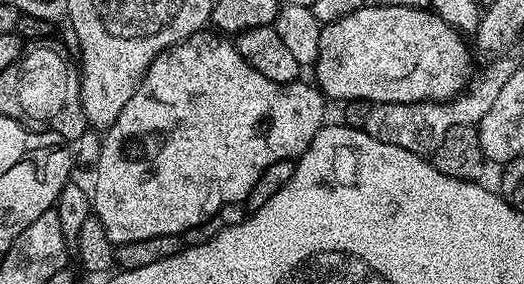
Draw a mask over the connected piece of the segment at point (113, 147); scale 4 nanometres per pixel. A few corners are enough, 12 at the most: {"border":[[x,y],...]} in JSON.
{"border":[[213,29],[166,47],[104,132],[114,245],[244,204],[326,122],[312,82]]}

